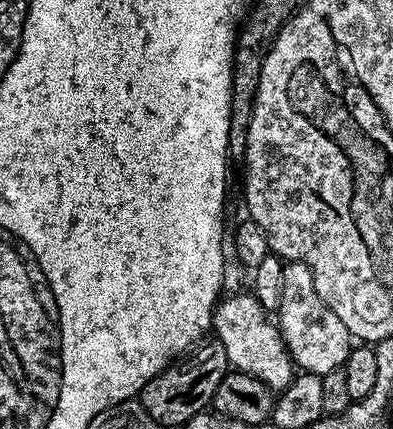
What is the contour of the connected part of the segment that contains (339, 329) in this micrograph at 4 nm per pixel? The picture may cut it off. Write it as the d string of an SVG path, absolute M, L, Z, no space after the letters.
M299 261L285 262L284 288L276 311L276 324L290 357L301 372L323 375L345 366L352 348L350 332L344 323L340 323L336 311L329 309L324 299L320 299L308 265Z

